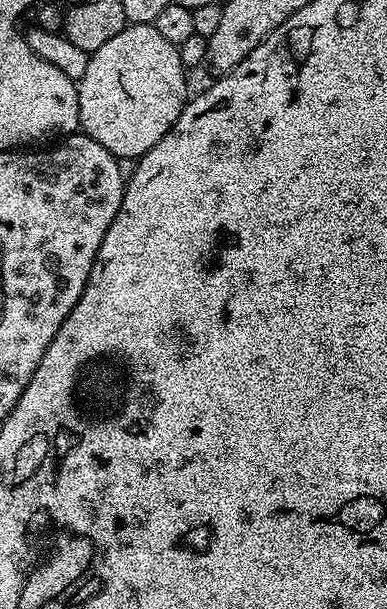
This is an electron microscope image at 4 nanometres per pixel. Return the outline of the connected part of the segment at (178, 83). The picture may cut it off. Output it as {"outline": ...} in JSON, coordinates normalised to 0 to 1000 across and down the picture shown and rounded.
{"outline":[[[333,39],[320,44],[305,59],[292,59],[264,72],[233,90],[222,105],[222,125],[202,130],[202,146],[207,149],[207,204],[214,218],[227,220],[264,243],[274,243],[302,259],[336,256],[359,261],[439,210],[455,205],[460,190],[475,182],[475,169],[491,159],[486,149],[486,128],[481,110],[465,97],[465,84],[457,76],[439,72],[439,66],[411,56],[408,46],[398,39]]]}

